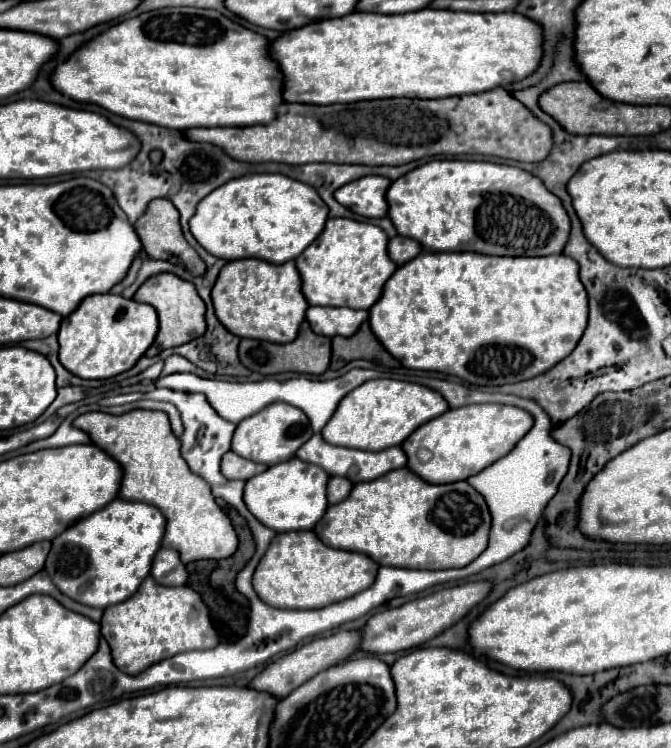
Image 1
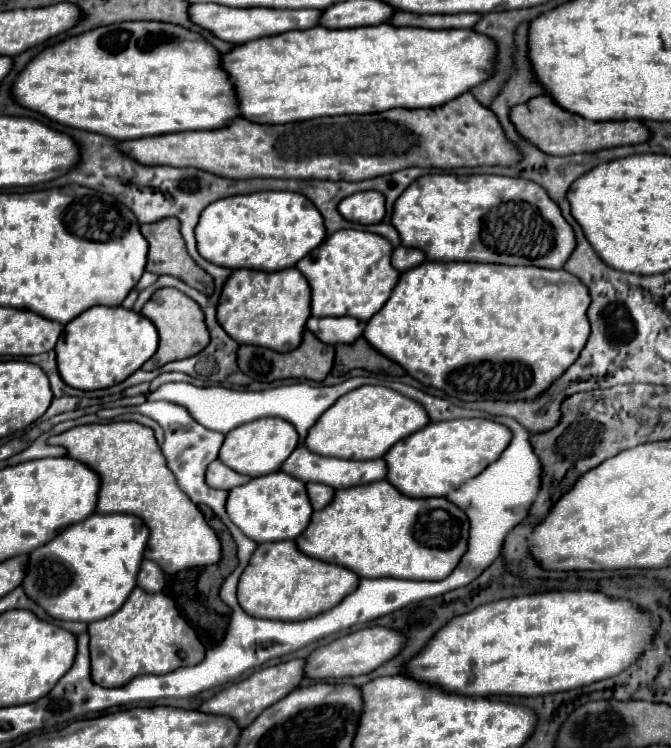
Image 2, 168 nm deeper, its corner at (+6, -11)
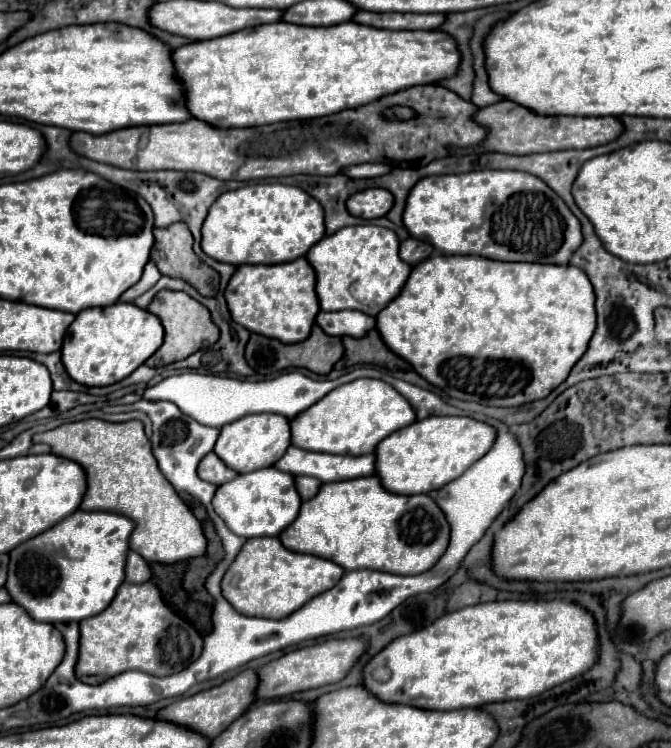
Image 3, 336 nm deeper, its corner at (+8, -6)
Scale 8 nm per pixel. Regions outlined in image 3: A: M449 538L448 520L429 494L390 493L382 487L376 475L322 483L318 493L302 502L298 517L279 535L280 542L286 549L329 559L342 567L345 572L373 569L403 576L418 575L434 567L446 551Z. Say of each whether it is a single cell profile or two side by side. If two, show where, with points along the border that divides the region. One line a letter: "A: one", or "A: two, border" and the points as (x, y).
A: one

